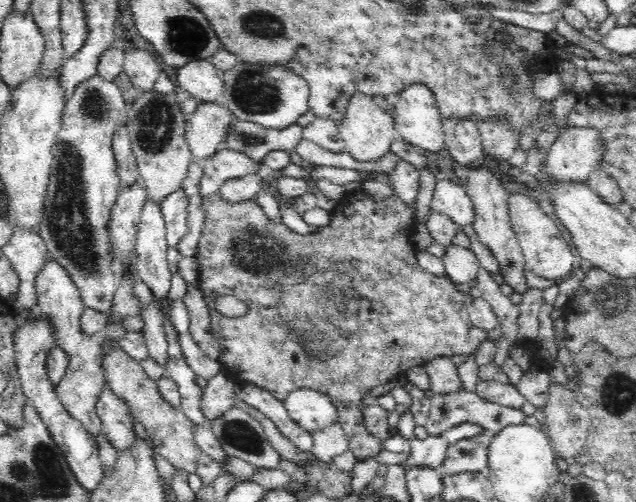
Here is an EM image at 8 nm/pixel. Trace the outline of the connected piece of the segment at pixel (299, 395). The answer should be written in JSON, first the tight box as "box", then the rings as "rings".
{"box":[283,389,337,431],"rings":[[[297,389],[286,395],[283,404],[288,415],[306,431],[328,427],[337,421],[336,406],[320,390]]]}

